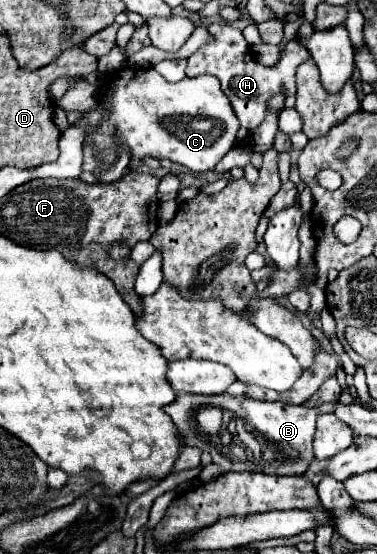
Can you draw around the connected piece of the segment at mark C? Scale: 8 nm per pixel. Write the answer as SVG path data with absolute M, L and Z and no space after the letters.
M123 68L113 76L113 90L109 90L105 100L101 100L97 108L83 112L73 126L95 128L93 132L87 132L83 144L97 152L113 150L119 156L119 148L127 150L131 154L129 170L141 168L143 158L151 156L157 160L167 158L187 166L191 172L213 170L235 146L239 130L231 102L223 94L217 78L197 76L171 84L153 68Z

